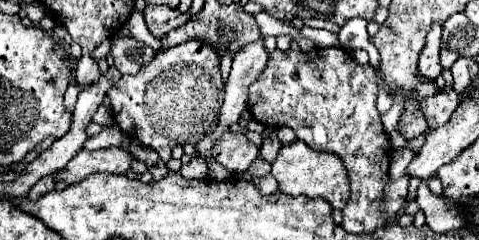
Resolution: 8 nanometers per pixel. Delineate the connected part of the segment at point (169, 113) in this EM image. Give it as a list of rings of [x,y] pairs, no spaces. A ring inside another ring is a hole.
[[[190,40],[184,44],[178,44],[174,48],[166,48],[162,52],[156,52],[154,60],[142,66],[142,70],[136,76],[122,76],[114,86],[112,92],[108,92],[112,102],[112,112],[116,124],[132,138],[136,136],[142,144],[154,148],[162,162],[168,162],[172,156],[172,148],[178,144],[196,144],[200,142],[214,126],[218,124],[218,110],[222,106],[222,76],[220,76],[220,54],[214,50],[208,42]]]

